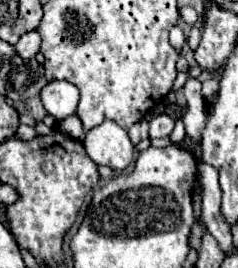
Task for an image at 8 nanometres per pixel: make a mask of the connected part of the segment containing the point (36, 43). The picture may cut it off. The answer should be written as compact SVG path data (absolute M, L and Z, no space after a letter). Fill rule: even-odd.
M38 31L24 33L24 37L20 37L20 41L16 43L16 51L26 61L34 59L36 53L40 51L40 35L38 35Z

